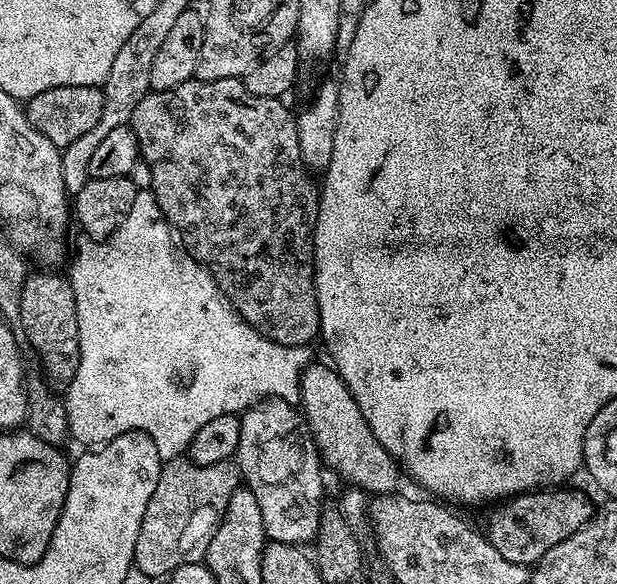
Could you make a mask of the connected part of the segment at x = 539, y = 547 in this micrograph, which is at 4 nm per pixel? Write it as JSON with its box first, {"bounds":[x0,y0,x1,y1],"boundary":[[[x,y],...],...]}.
{"bounds":[484,487,595,567],"boundary":[[[558,487],[553,491],[520,493],[518,496],[503,500],[491,508],[494,510],[491,511],[490,518],[486,521],[484,536],[504,559],[508,559],[512,563],[534,567],[537,561],[541,562],[546,558],[552,547],[563,542],[564,539],[568,539],[570,535],[575,535],[576,531],[580,531],[582,527],[588,524],[590,518],[595,514],[595,503],[593,504],[584,494],[577,493],[574,489],[562,488],[566,487]]]}

